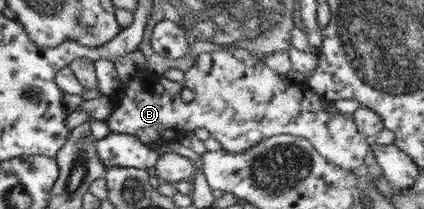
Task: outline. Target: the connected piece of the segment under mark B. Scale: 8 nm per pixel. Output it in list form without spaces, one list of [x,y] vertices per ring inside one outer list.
[[[232,48],[198,54],[192,66],[184,71],[184,86],[193,93],[193,100],[184,102],[179,94],[171,94],[163,90],[160,85],[154,87],[154,77],[142,77],[140,81],[132,79],[126,86],[122,86],[112,98],[113,109],[109,115],[100,121],[105,123],[108,133],[123,133],[133,135],[144,143],[162,143],[177,140],[194,129],[206,129],[209,135],[216,139],[224,152],[240,153],[259,141],[268,139],[276,134],[290,134],[306,138],[313,148],[332,165],[352,172],[363,168],[362,159],[366,153],[369,139],[358,133],[351,114],[330,114],[325,110],[324,99],[308,89],[306,85],[296,86],[285,77],[277,75],[269,69],[262,56],[253,54],[242,48]]]

